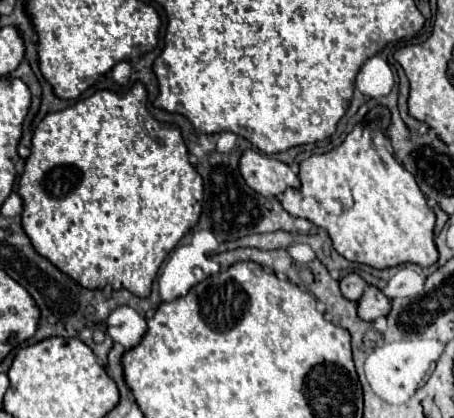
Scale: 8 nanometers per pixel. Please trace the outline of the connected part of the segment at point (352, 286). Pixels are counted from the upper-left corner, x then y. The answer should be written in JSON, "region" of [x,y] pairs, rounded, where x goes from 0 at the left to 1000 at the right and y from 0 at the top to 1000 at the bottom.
{"region":[[[769,653],[760,658],[751,672],[747,672],[747,687],[751,687],[751,701],[760,715],[769,720],[786,720],[795,711],[795,701],[804,696],[808,677],[786,658],[786,653]]]}

